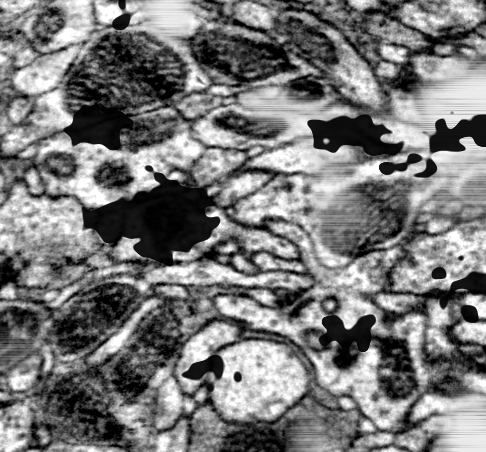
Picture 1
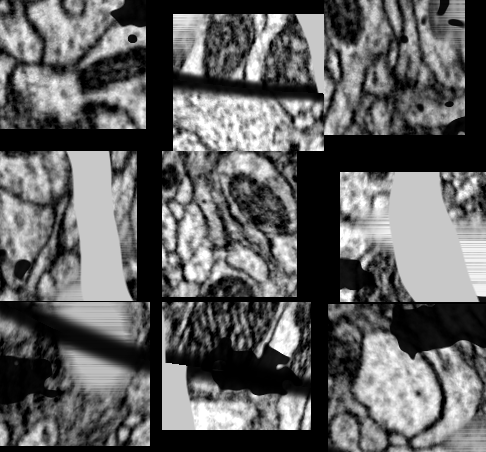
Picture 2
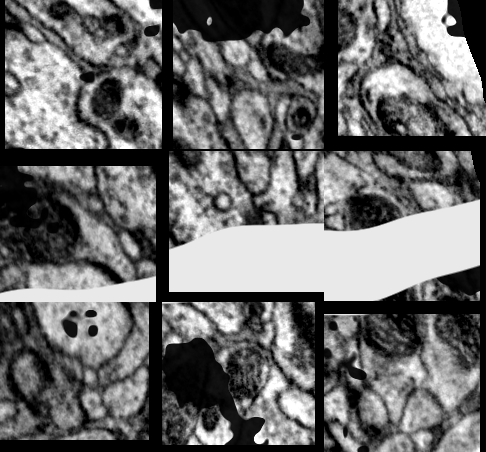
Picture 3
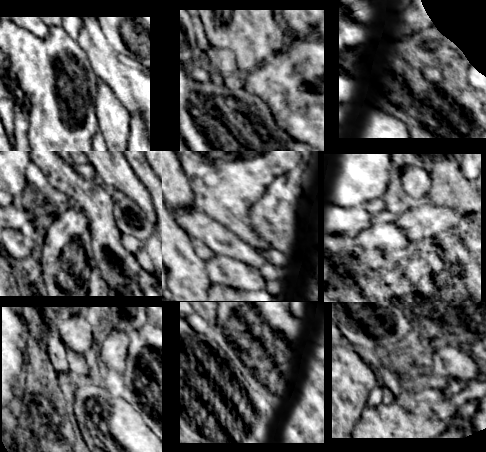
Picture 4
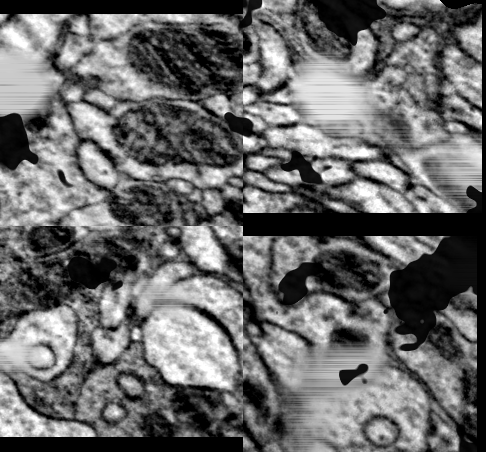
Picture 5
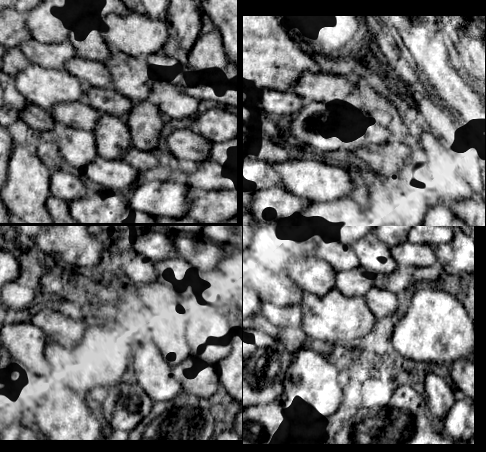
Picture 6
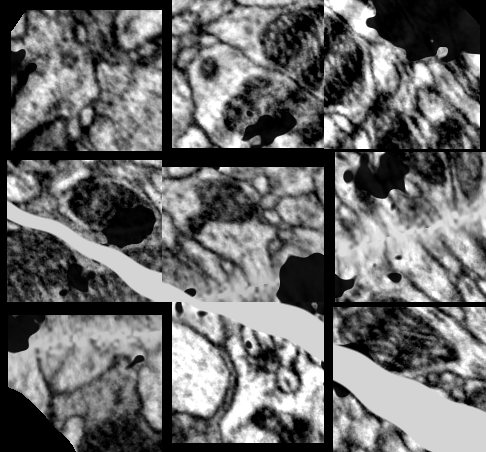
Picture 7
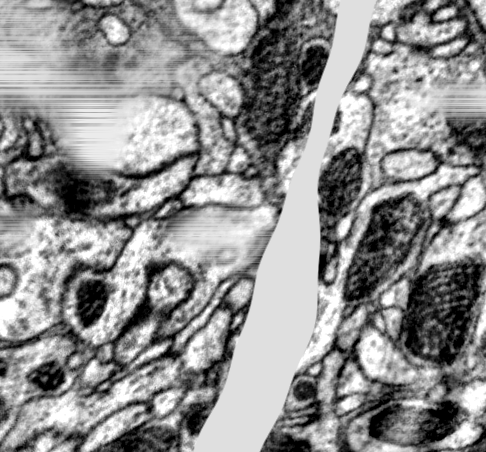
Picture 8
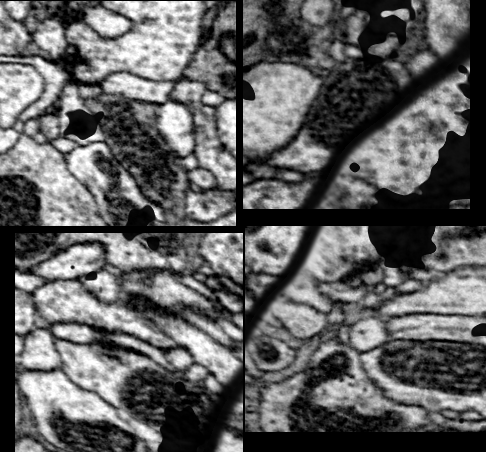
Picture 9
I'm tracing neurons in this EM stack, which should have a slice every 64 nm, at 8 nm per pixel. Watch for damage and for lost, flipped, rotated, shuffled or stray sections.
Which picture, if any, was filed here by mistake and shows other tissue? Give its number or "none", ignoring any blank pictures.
6

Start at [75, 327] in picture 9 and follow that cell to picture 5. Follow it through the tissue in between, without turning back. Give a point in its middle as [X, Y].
[76, 92]

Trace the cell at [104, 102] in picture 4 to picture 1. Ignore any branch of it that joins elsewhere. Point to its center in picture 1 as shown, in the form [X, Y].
[398, 134]

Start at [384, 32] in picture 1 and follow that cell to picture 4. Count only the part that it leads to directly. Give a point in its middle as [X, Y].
[24, 148]

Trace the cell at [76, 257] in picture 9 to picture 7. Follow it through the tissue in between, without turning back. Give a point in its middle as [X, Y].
[193, 143]

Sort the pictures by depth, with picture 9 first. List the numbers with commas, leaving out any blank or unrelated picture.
9, 3, 8, 5, 2, 4, 7, 1

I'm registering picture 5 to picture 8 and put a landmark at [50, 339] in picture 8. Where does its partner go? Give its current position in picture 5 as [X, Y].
[405, 359]

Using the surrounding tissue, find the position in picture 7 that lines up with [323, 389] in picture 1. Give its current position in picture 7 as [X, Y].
[218, 428]

